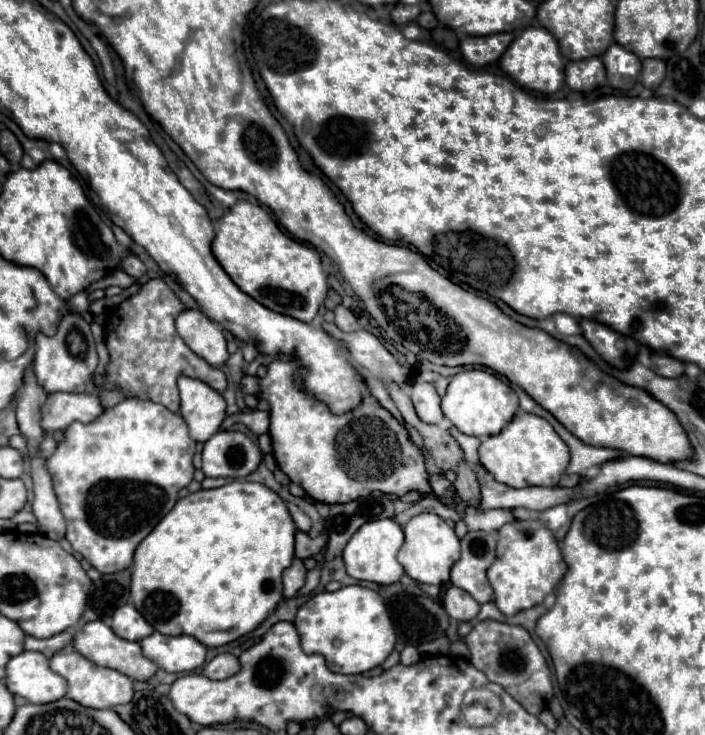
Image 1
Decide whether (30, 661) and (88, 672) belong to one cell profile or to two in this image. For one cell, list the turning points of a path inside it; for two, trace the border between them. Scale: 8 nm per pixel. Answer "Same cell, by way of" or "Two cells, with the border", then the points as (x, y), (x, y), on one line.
Two cells, with the border (49, 659), (51, 670), (53, 670), (53, 672), (56, 672), (57, 674), (60, 674), (67, 681), (68, 690), (66, 697)

